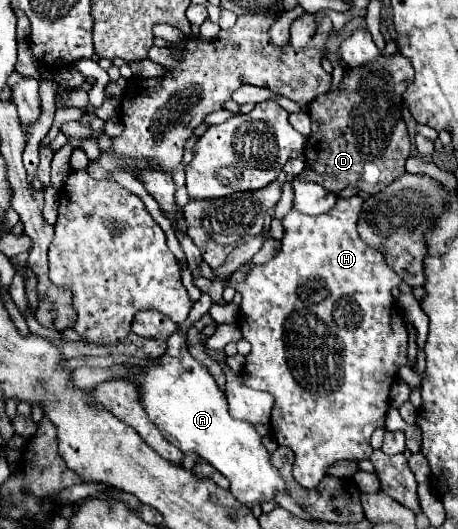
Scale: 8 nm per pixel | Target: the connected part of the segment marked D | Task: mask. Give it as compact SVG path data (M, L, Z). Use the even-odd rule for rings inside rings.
M401 54L389 60L379 58L369 66L347 68L335 92L323 94L309 104L313 126L305 146L305 170L299 180L317 182L329 192L359 186L367 194L377 194L402 176L406 172L411 141L399 110L403 106L407 80L411 78L413 66Z

